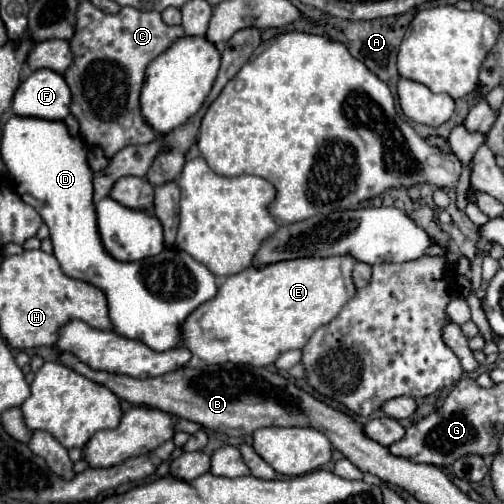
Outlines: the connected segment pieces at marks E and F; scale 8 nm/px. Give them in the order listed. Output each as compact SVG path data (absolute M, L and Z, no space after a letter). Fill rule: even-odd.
M350 254L328 256L328 258L312 256L312 258L274 262L268 266L250 266L234 276L228 276L228 280L220 286L216 298L198 306L182 326L184 334L182 344L188 350L192 350L192 362L188 362L188 366L202 368L224 362L268 366L278 358L280 352L292 348L304 348L314 330L328 324L342 310L344 302L348 302L348 298L352 298L352 294L356 292L352 280L354 264L356 260Z
M40 68L16 90L12 110L18 116L64 120L70 112L70 88L62 74Z

